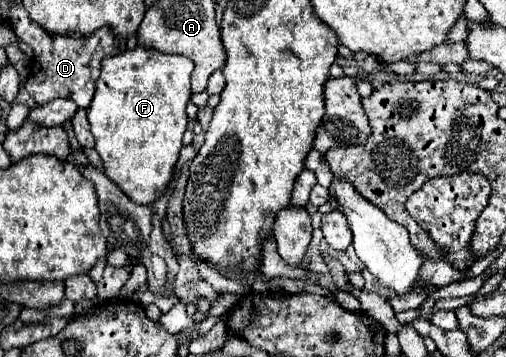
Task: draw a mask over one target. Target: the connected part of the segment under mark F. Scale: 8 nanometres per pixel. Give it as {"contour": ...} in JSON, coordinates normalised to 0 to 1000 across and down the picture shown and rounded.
{"contour":[[[289,129],[202,168],[174,342],[190,387],[190,426],[206,454],[206,487],[269,571],[312,560],[340,499],[372,347],[368,291],[379,269],[379,190],[383,179],[368,157],[308,146]]]}

